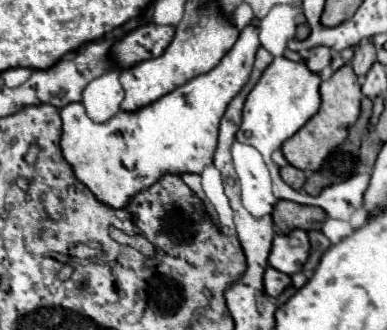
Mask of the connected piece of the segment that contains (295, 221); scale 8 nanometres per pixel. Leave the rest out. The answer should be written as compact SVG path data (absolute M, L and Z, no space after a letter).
M280 199L272 211L274 225L278 227L278 233L288 233L292 229L320 229L322 221L326 219L326 213L320 207L304 207L300 203L284 201Z

